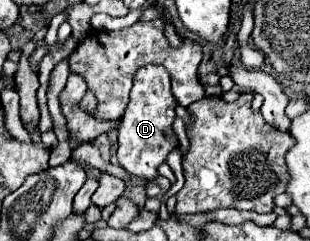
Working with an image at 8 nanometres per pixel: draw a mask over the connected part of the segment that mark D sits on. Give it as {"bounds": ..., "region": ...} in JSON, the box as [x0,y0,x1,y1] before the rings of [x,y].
{"bounds":[118,65,178,183],"region":[[[146,65],[134,75],[134,85],[130,91],[130,103],[118,125],[118,161],[134,177],[150,183],[156,179],[158,165],[168,159],[168,155],[178,147],[178,137],[172,129],[176,119],[178,101],[170,91],[170,75],[164,67]]]}

